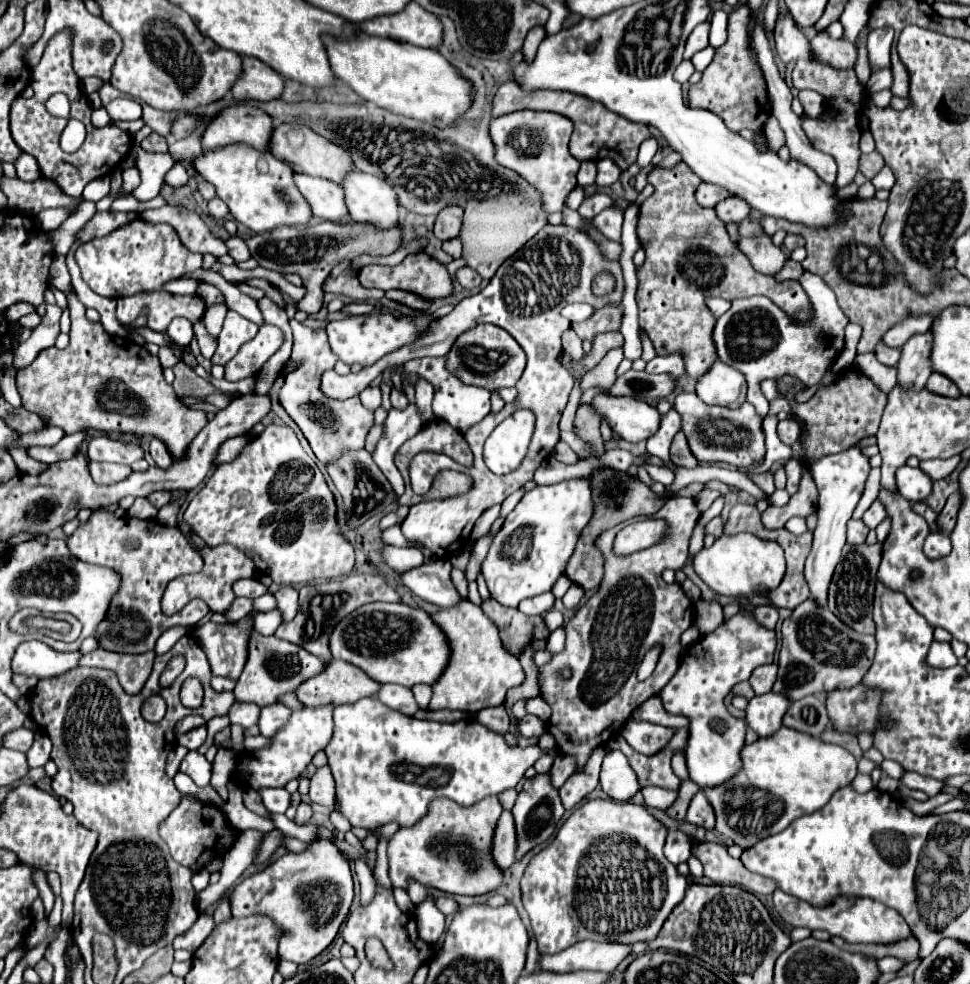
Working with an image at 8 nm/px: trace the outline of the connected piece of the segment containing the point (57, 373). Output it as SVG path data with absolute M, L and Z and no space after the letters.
M56 255L50 267L50 285L62 291L68 299L70 307L70 345L66 349L44 349L32 365L26 369L20 369L16 373L16 385L18 393L22 397L22 407L30 413L36 413L46 425L56 425L62 427L66 433L76 433L86 427L100 429L100 431L124 431L124 433L138 433L138 435L154 435L162 439L172 457L180 459L180 455L186 451L188 443L204 429L208 423L208 417L200 409L188 409L184 407L172 385L164 381L162 375L162 365L158 357L152 357L144 347L134 345L130 339L120 339L120 337L110 337L100 323L92 323L86 319L86 307L78 301L76 293L72 291L70 283L70 273L66 267L64 255Z

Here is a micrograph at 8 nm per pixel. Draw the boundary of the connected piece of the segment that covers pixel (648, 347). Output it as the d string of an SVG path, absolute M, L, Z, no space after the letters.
M640 330L639 334L642 342L642 347L643 347L643 353L641 358L645 362L648 362L656 356L656 351L649 337L646 335L646 333L643 330Z

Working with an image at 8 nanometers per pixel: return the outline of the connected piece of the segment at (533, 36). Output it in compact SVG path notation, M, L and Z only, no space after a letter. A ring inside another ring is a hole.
M534 27L532 31L528 31L526 41L524 41L524 47L522 47L522 51L524 51L524 61L532 61L532 59L534 59L536 49L538 49L538 45L542 43L544 37L546 37L546 29L544 29L544 27Z

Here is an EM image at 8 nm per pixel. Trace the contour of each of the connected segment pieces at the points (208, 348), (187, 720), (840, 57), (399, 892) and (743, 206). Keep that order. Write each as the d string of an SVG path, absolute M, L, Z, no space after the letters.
M202 321L194 325L194 335L196 335L196 341L198 341L198 345L200 345L202 355L204 355L206 359L210 359L210 357L214 355L214 351L216 351L216 339L206 333Z
M188 715L188 717L184 717L184 719L180 719L176 723L176 733L188 733L188 731L192 731L192 729L204 725L204 723L206 723L204 717L200 717L200 715Z
M818 31L812 39L812 51L816 59L824 59L834 67L854 67L856 45L844 39L832 39L828 31Z
M394 889L393 895L396 904L405 913L412 913L415 909L414 904L412 903L408 893L404 891L403 889Z
M728 197L716 205L716 213L724 223L740 223L740 219L748 217L750 207L740 197Z

